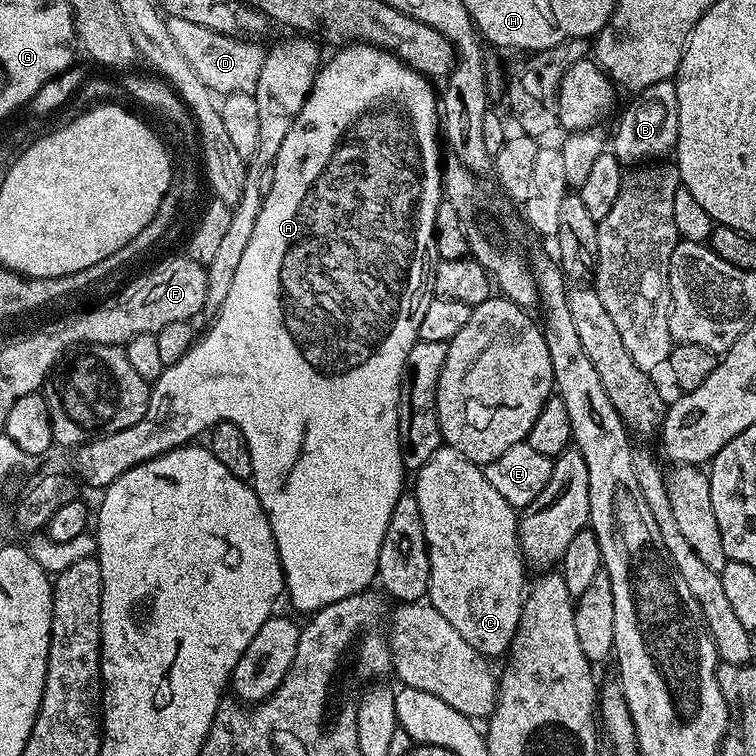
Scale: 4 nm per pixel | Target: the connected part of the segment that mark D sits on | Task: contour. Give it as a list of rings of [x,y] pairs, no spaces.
[[[169,17],[167,19],[167,29],[178,42],[178,48],[186,55],[186,60],[199,72],[200,77],[208,84],[208,87],[221,92],[250,93],[255,95],[258,84],[258,77],[262,72],[262,63],[267,56],[264,46],[260,46],[257,41],[247,40],[235,36],[218,34],[217,31],[209,30],[200,26],[196,22],[189,22],[184,18]]]

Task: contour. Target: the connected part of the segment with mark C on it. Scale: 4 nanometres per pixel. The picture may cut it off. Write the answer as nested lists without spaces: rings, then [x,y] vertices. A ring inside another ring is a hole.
[[[441,446],[418,469],[415,476],[416,489],[414,489],[414,495],[418,502],[418,510],[422,513],[422,530],[426,534],[426,546],[428,547],[428,557],[430,558],[427,603],[431,604],[434,610],[438,610],[439,614],[442,614],[454,626],[454,629],[462,634],[462,638],[473,647],[474,651],[480,653],[485,658],[500,656],[503,652],[505,655],[511,649],[512,639],[516,637],[516,631],[520,626],[520,615],[524,609],[524,597],[526,595],[526,580],[524,584],[526,561],[523,552],[520,550],[520,535],[516,529],[518,523],[517,509],[512,508],[510,502],[506,502],[506,498],[502,498],[502,494],[498,494],[498,490],[494,490],[494,486],[490,486],[490,482],[486,482],[481,465],[470,462],[470,458],[466,458],[466,454],[458,454],[458,450],[447,446]]]

